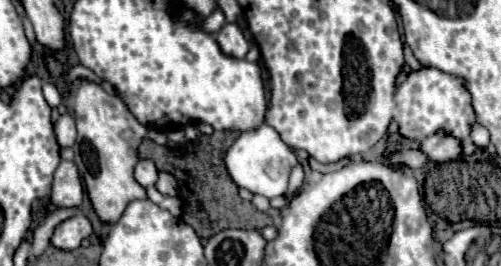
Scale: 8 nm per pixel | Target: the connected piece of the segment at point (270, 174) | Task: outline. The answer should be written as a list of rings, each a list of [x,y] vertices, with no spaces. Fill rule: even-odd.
[[[262,124],[256,130],[242,132],[226,152],[226,168],[228,168],[228,174],[232,176],[232,180],[240,188],[246,188],[252,194],[260,194],[266,198],[286,194],[288,176],[290,176],[290,170],[294,164],[298,164],[294,150],[268,124]]]

